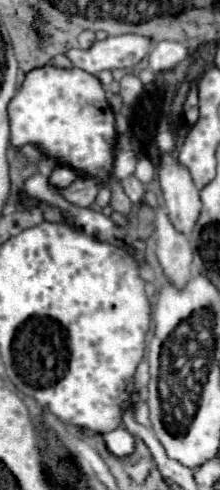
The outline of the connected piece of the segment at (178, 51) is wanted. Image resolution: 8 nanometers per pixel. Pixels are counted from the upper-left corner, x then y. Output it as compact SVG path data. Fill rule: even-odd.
M159 41L153 45L149 53L149 67L159 73L159 71L169 71L175 65L179 65L183 59L189 57L189 49L183 43L173 43L173 41Z

